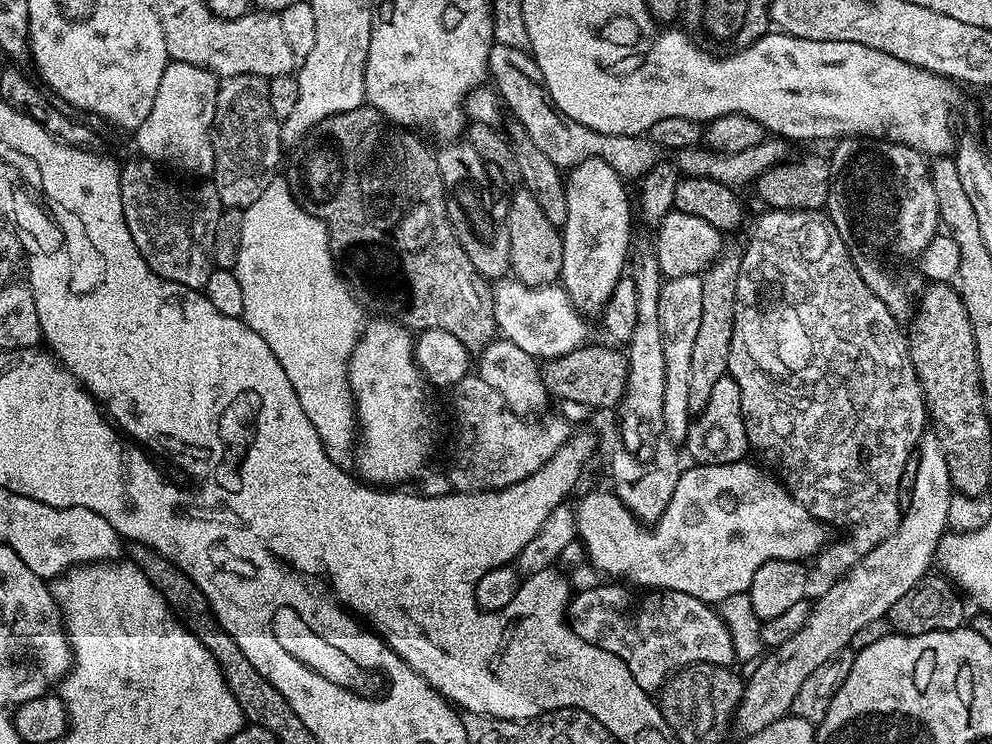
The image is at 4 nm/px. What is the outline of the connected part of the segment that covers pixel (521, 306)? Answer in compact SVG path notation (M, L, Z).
M501 278L492 288L492 305L499 335L514 342L514 346L522 346L522 350L531 356L561 356L584 347L589 339L585 317L572 305L572 299L563 287L527 288L518 279Z

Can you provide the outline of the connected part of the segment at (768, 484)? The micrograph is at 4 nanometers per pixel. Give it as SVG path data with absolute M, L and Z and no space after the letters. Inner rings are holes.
M741 462L739 464L696 464L692 468L685 467L678 478L678 486L674 490L674 498L670 498L670 506L662 514L662 518L657 520L651 526L645 526L640 523L636 517L626 510L626 506L611 491L608 492L588 492L580 500L580 505L575 505L576 513L576 535L579 543L584 543L584 548L588 551L587 559L590 561L596 571L608 578L620 578L616 576L625 576L628 580L633 580L636 584L641 584L644 590L678 590L682 594L690 594L694 598L706 601L707 604L716 606L721 601L740 593L747 593L748 587L752 584L754 574L766 562L771 560L798 560L808 562L808 559L819 557L822 549L829 543L829 529L820 521L815 520L793 496L788 493L788 489L776 479L775 475L769 474L763 467L755 463Z

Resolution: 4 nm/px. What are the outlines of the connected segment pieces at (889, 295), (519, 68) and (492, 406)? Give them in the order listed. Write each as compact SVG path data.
M846 136L835 141L830 167L832 170L832 185L828 191L826 216L838 230L842 242L848 248L854 266L862 274L866 286L874 290L882 302L901 322L911 321L914 315L914 305L919 301L926 280L915 267L908 263L919 261L931 242L938 234L940 211L934 198L932 173L929 161L923 152L910 146L895 144L889 140L873 140L863 136Z
M493 43L488 55L488 76L500 94L503 107L512 111L511 119L521 124L534 146L554 162L557 169L573 168L578 162L586 162L586 158L602 158L602 162L614 166L614 170L625 181L639 181L647 175L658 161L658 149L651 140L644 136L619 136L618 134L602 134L598 130L590 130L590 126L582 126L582 122L574 122L567 114L556 109L552 99L548 97L548 89L539 79L531 80L534 61L527 51Z
M478 374L464 376L462 382L451 389L450 396L456 407L456 453L448 468L448 480L457 492L509 488L530 478L550 458L554 458L558 448L574 432L573 425L559 414L527 420L512 412L502 394L498 394L494 386L486 386Z

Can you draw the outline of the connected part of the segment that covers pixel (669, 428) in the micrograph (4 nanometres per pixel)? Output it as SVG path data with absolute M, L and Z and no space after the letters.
M679 276L673 280L665 279L660 286L660 293L658 294L658 322L662 330L662 354L666 354L666 391L662 394L662 418L666 422L666 434L671 438L672 443L680 446L687 441L688 426L693 419L694 413L690 410L690 357L694 351L694 342L698 335L698 325L702 323L702 279L700 276Z

